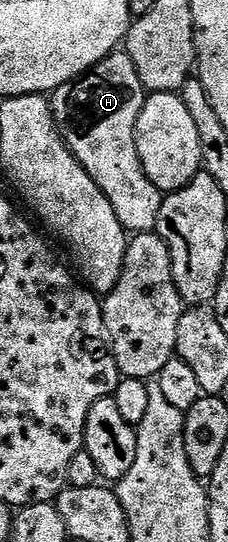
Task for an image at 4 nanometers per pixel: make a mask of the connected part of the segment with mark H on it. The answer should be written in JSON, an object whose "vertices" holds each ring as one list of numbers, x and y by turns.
{"vertices":[[116,50,111,55,104,58,96,68,92,68,90,72,85,76,80,76,78,80,74,81,70,87,59,88,53,94,53,107,56,113,61,114,61,120,64,125,68,124,71,129,66,129,65,139,68,146,71,148,71,152,74,153,75,157,79,159,81,164,85,166,87,173,94,178,99,186,101,186,103,192,109,198,111,205,117,210,117,216,121,218,123,227,127,229,128,233,131,234,151,234,158,229,159,226,159,215,161,214,161,208,165,199,164,193,159,191,159,188,154,182,147,176,143,169,143,163,139,157,139,150,137,148,137,138,135,137,135,131,137,130,137,118,141,114,141,110,145,106,149,93,146,88,143,87,141,78,139,77,139,71,137,66,133,62,133,58,128,56,126,51]]}

